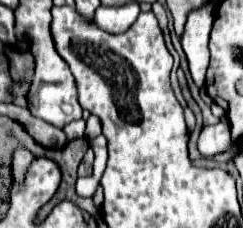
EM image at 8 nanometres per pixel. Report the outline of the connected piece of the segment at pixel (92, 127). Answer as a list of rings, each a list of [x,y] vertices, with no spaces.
[[[90,116],[86,120],[86,138],[96,138],[102,134],[102,126],[100,126],[100,118],[98,116]]]

